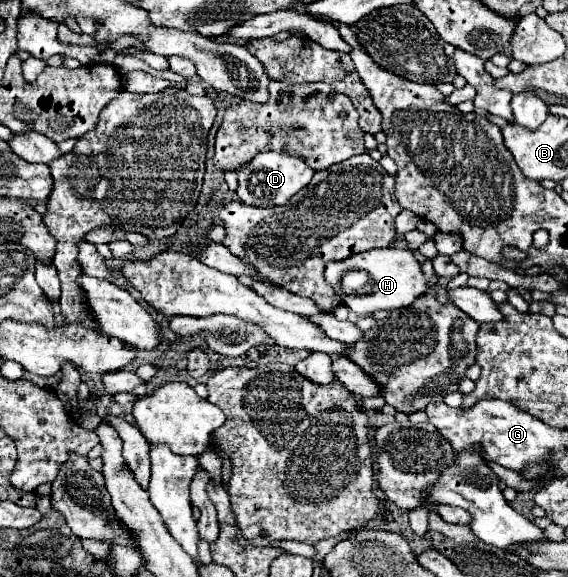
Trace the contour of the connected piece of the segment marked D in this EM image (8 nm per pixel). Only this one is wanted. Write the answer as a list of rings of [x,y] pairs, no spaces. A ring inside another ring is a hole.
[[[270,151],[270,153],[258,155],[256,159],[252,159],[252,163],[242,167],[242,171],[238,171],[238,191],[236,193],[240,201],[244,201],[246,205],[276,207],[276,205],[284,205],[294,193],[306,187],[312,175],[314,175],[314,169],[310,169],[302,159],[286,155],[286,153]]]

